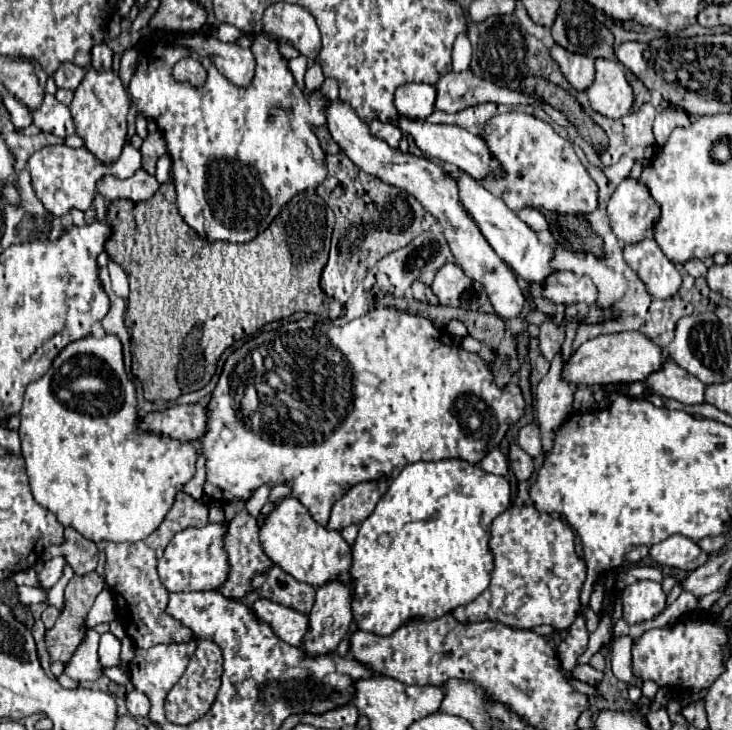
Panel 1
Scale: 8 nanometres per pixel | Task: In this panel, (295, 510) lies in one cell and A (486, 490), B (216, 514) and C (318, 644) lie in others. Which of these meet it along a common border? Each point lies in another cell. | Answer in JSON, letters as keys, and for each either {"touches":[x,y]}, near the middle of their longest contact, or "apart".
{"A":{"touches":[350,566]},"B":"apart","C":{"touches":[334,580]}}

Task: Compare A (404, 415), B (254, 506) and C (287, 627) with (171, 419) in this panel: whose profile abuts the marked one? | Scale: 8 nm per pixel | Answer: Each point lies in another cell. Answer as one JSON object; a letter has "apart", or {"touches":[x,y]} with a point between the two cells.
{"A":{"touches":[206,423]},"B":"apart","C":"apart"}

